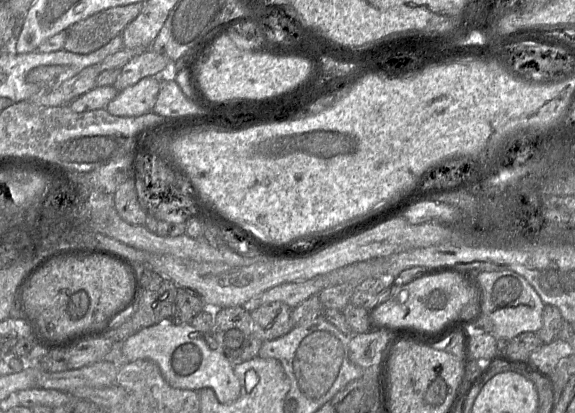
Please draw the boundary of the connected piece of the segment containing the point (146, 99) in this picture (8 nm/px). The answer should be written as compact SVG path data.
M149 76L120 91L106 110L120 117L140 116L152 112L160 91L161 76Z

